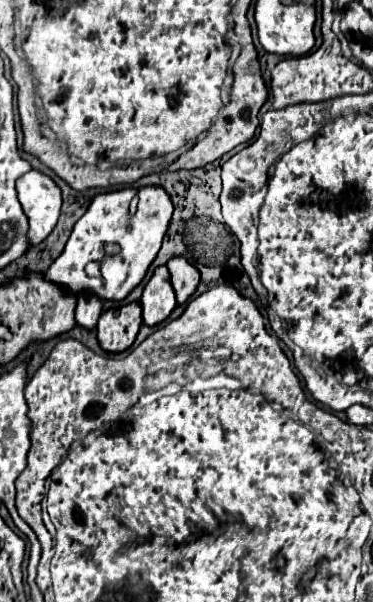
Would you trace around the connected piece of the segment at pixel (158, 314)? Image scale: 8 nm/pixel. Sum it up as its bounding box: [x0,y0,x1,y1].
[140,267,176,327]

